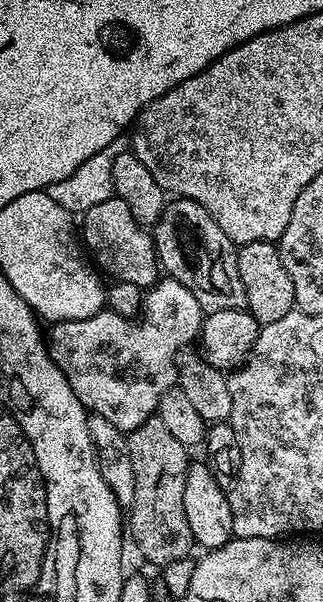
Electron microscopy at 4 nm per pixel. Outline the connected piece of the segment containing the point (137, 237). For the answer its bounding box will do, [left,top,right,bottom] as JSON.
[82,197,162,289]

